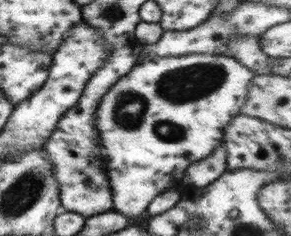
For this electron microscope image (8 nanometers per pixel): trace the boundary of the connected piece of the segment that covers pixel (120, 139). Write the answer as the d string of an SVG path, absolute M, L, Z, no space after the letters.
M192 53L179 57L156 57L147 58L141 60L139 65L135 64L135 67L131 69L129 75L123 76L123 79L119 79L116 85L109 88L109 91L105 93L99 102L97 111L94 113L95 125L99 129L98 137L98 159L100 159L102 169L104 169L106 176L109 180L109 187L113 191L113 201L115 201L115 211L127 215L127 217L139 217L147 211L147 205L153 201L154 197L162 194L165 190L175 187L175 183L181 180L181 177L185 179L187 174L185 169L199 161L205 159L217 145L223 143L224 129L229 125L231 118L234 115L241 113L242 105L245 103L246 97L248 96L248 86L251 84L253 77L256 74L251 71L251 68L241 65L236 59L231 56L222 56L221 54L200 54Z

